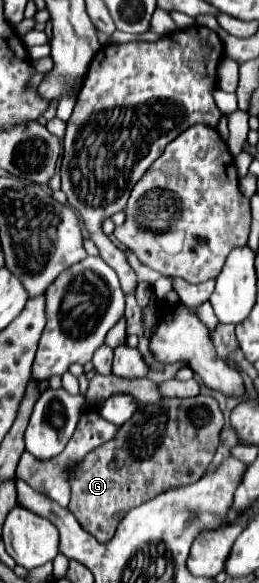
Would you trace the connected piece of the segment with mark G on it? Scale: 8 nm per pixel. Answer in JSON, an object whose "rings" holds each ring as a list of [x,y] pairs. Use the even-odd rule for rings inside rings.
{"rings":[[[96,374],[88,384],[86,400],[102,402],[118,392],[138,398],[142,408],[124,422],[116,440],[102,444],[84,458],[84,464],[72,476],[72,500],[68,504],[80,526],[98,542],[108,542],[114,536],[116,524],[128,510],[156,498],[160,492],[200,480],[216,454],[218,434],[224,426],[224,416],[212,396],[162,398],[148,378],[126,380]]]}

